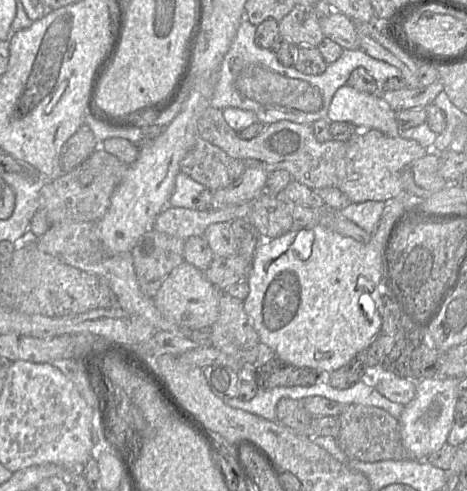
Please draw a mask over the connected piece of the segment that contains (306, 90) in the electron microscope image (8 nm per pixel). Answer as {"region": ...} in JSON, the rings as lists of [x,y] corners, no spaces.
{"region":[[[244,18],[239,25],[227,53],[225,54],[219,71],[219,79],[210,100],[210,107],[223,110],[228,107],[249,110],[256,114],[258,122],[270,125],[280,120],[288,120],[297,124],[312,125],[319,119],[327,118],[331,100],[335,92],[346,82],[350,74],[357,68],[364,68],[379,84],[393,77],[402,77],[401,71],[381,60],[377,60],[366,54],[361,49],[343,49],[341,56],[333,63],[327,64],[326,70],[320,75],[307,75],[299,72],[295,67],[285,67],[280,64],[271,49],[260,48],[255,43],[255,25]]]}

